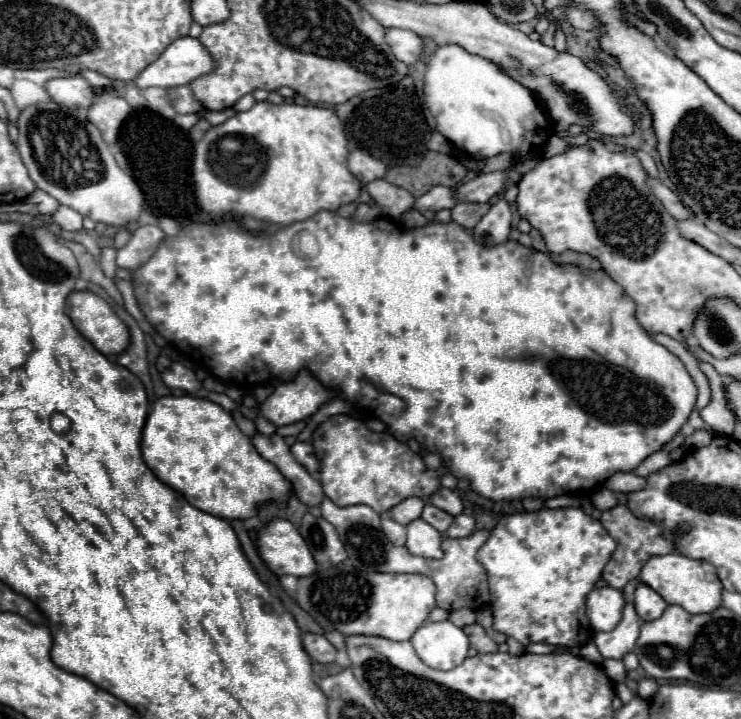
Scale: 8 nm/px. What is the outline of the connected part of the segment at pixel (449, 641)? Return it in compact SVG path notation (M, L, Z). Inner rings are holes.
M452 621L424 623L414 635L412 645L418 657L434 669L454 669L468 657L468 635Z

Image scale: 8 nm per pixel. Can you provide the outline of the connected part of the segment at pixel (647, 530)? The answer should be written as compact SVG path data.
M616 505L608 511L604 511L600 521L602 521L604 529L608 531L608 535L616 541L616 551L612 553L610 561L606 563L606 567L602 571L602 579L614 589L624 589L624 585L630 579L638 579L638 573L640 573L642 565L650 557L666 555L666 553L674 551L674 543L662 535L662 529L656 523L634 517L626 505Z

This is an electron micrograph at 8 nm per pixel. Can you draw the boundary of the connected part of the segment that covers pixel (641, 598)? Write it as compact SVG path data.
M640 583L636 587L634 605L636 605L636 613L640 615L642 621L658 619L658 615L662 615L662 611L666 611L666 607L668 607L668 603L654 589L646 587L644 583Z

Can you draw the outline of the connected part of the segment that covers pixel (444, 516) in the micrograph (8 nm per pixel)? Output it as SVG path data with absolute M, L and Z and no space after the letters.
M426 503L426 505L424 505L422 519L424 519L426 523L430 523L434 529L438 529L440 533L446 533L446 529L450 527L450 523L454 521L454 517L452 517L452 515L448 515L446 511L442 511L442 509L434 507L432 503Z

